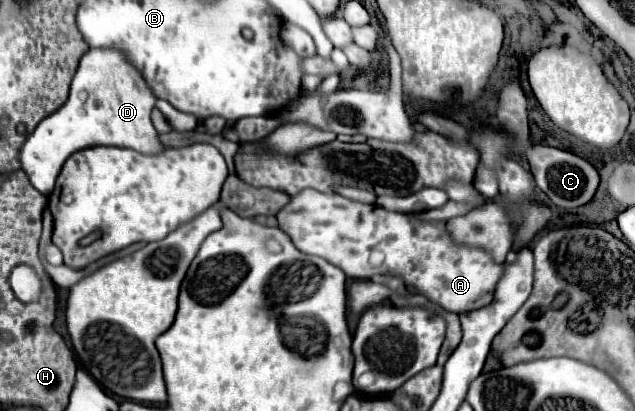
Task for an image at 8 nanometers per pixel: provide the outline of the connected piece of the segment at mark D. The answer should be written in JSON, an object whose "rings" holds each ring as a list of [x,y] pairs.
{"rings":[[[115,47],[89,49],[77,67],[67,103],[51,117],[45,117],[27,137],[21,149],[21,165],[33,187],[43,195],[53,191],[55,179],[65,159],[85,147],[115,145],[129,147],[139,153],[157,153],[163,149],[157,131],[151,123],[155,93],[135,65]]]}

